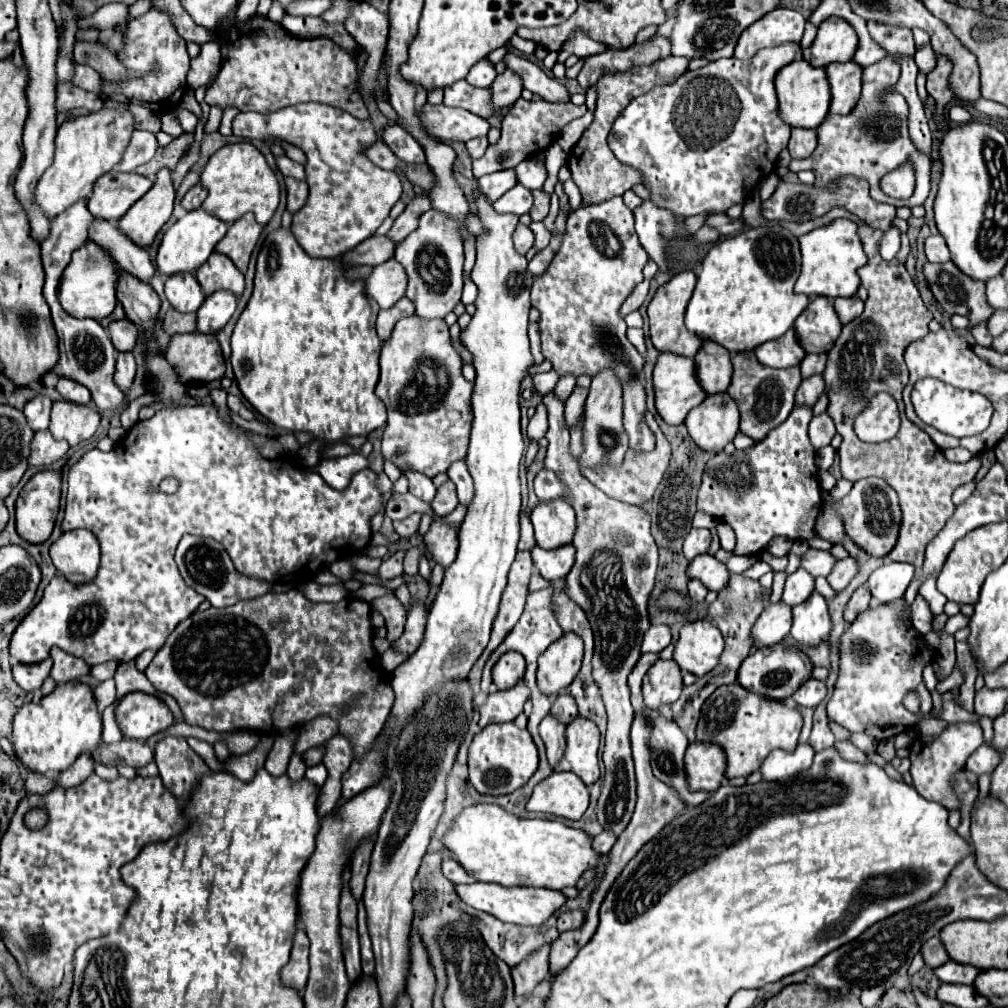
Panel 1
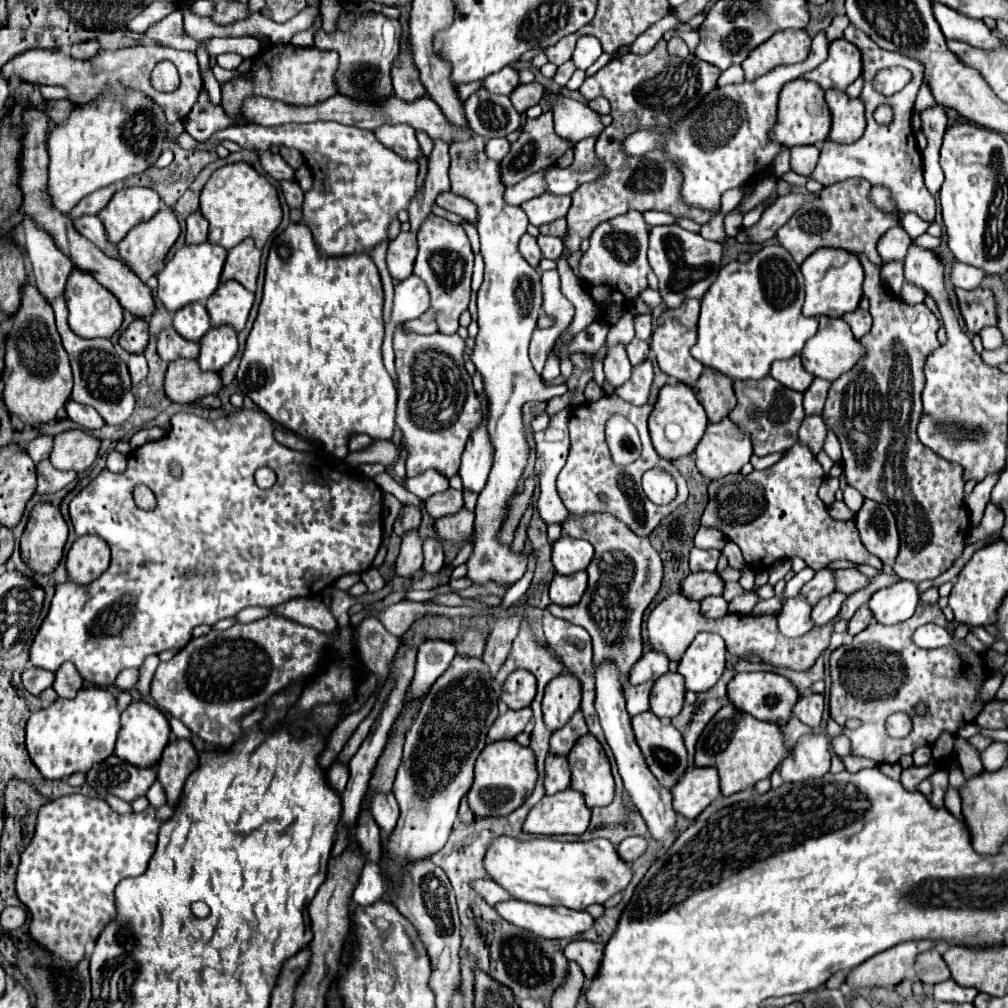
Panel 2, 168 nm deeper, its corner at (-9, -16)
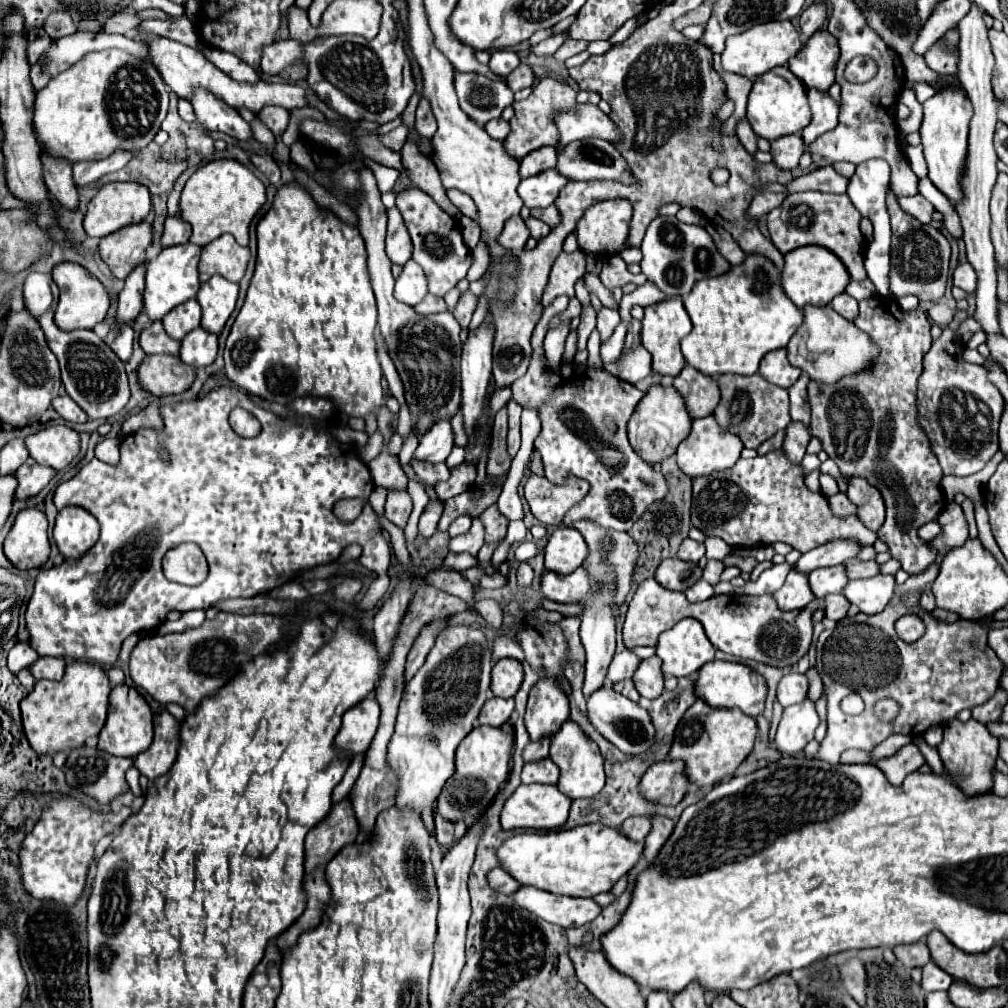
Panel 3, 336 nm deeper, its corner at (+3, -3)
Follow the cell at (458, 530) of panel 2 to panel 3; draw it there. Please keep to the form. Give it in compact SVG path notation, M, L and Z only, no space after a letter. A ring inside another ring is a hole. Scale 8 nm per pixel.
M458 465L452 469L450 473L450 479L446 483L438 483L436 485L436 495L438 495L438 501L446 503L448 499L464 493L466 489L472 489L474 485L474 477L476 477L476 467L474 465Z

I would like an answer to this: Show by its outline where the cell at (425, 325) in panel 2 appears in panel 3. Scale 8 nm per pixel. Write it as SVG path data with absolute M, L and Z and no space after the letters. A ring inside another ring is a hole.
M426 295L418 305L414 305L414 311L420 313L420 315L432 315L432 313L442 313L446 311L446 303L444 299L440 297L434 297L434 295Z

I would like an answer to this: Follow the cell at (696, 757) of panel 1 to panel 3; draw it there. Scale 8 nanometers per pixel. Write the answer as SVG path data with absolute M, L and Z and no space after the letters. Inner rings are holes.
M658 761L642 777L640 791L652 803L678 805L688 793L690 779L686 777L682 761Z

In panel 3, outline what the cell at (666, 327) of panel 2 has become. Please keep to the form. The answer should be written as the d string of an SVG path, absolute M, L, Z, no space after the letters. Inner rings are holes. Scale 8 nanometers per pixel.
M668 297L668 299L644 309L640 337L642 337L644 349L648 349L650 355L652 355L652 369L656 373L676 377L684 369L686 359L680 351L680 339L686 337L690 331L692 331L692 323L690 323L690 317L684 309L682 297Z

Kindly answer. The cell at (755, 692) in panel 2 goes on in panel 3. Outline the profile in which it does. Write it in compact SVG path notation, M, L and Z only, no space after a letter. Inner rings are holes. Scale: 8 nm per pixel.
M710 661L700 669L698 681L696 681L696 695L706 701L712 707L738 707L742 713L750 717L758 717L764 711L768 685L766 679L742 663L730 663L730 661Z

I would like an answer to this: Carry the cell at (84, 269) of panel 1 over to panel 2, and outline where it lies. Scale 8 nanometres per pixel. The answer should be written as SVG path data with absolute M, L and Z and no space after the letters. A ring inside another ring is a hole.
M74 268L68 276L64 298L70 312L68 324L72 332L80 338L112 338L112 334L122 324L122 306L116 300L116 296L110 290L106 290L102 284L98 284L94 276L88 276L78 268Z

